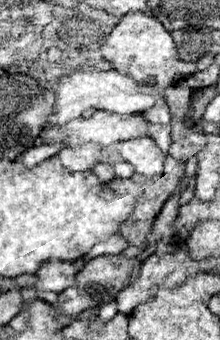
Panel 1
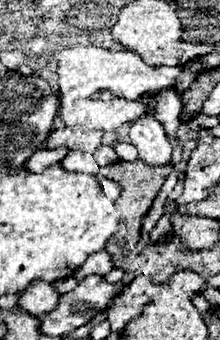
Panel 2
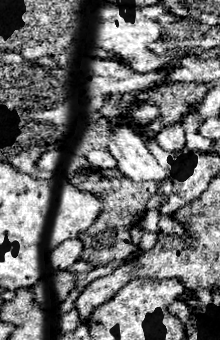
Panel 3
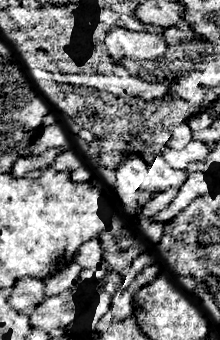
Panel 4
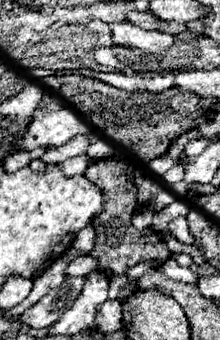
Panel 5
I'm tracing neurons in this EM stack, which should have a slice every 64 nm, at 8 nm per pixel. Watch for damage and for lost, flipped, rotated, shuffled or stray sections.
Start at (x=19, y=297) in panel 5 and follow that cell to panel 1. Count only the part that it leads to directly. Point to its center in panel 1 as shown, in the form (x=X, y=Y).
(x=55, y=275)

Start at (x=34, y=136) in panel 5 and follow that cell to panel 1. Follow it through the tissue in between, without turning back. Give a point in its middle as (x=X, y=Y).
(x=105, y=128)

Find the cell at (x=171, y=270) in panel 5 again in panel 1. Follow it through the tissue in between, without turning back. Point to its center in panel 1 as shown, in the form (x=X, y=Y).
(x=177, y=323)

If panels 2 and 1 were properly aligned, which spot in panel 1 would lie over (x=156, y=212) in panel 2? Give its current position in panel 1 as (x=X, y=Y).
(x=168, y=212)

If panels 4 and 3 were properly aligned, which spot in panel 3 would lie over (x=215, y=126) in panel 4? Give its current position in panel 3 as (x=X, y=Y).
(x=208, y=126)

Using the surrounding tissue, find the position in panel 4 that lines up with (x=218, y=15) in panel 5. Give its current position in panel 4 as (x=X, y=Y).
(x=216, y=18)

